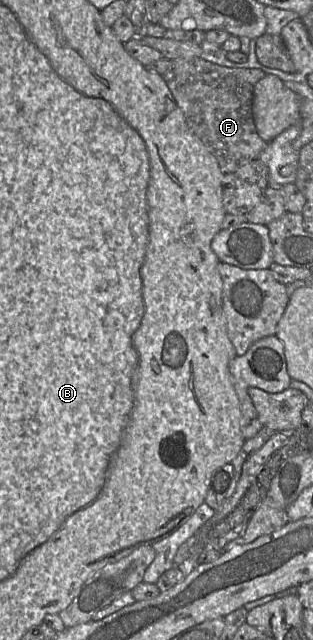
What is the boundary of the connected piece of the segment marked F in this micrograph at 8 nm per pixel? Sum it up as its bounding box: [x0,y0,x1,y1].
[162,57,269,214]

